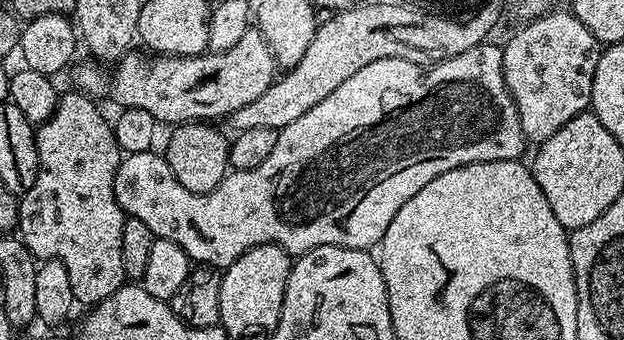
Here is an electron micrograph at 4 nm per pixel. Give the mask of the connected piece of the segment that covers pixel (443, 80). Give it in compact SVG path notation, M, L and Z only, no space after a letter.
M485 43L478 47L470 47L470 51L462 51L462 55L454 55L454 59L439 61L431 68L415 65L406 59L378 59L367 67L362 67L362 71L354 71L354 75L350 75L350 79L346 79L342 83L342 87L330 91L330 95L326 95L326 99L322 99L322 103L310 107L310 111L306 111L306 115L294 119L294 123L279 130L278 143L274 143L274 151L270 151L270 155L266 155L266 159L262 159L262 163L258 163L258 167L229 171L222 179L222 183L218 183L218 187L214 187L208 193L195 193L186 191L186 187L182 187L182 183L178 183L178 179L174 179L174 171L170 171L168 160L159 152L129 153L121 156L120 166L114 175L114 199L118 199L125 215L146 223L146 227L150 227L153 238L161 237L176 241L178 247L182 247L182 251L186 251L189 262L199 263L201 266L211 267L217 271L227 269L230 263L234 263L234 259L241 257L246 250L259 245L277 245L285 249L289 255L299 255L319 245L371 250L373 247L379 246L382 235L386 235L386 227L390 227L390 222L394 220L394 215L398 215L398 210L409 199L414 199L414 195L418 195L418 191L422 191L422 187L426 187L426 183L430 183L430 179L438 179L438 175L442 175L446 171L454 171L458 167L470 163L515 161L525 156L523 153L526 138L520 126L520 116L516 110L516 104L506 87L504 68L502 67L503 54L504 50L499 44Z

